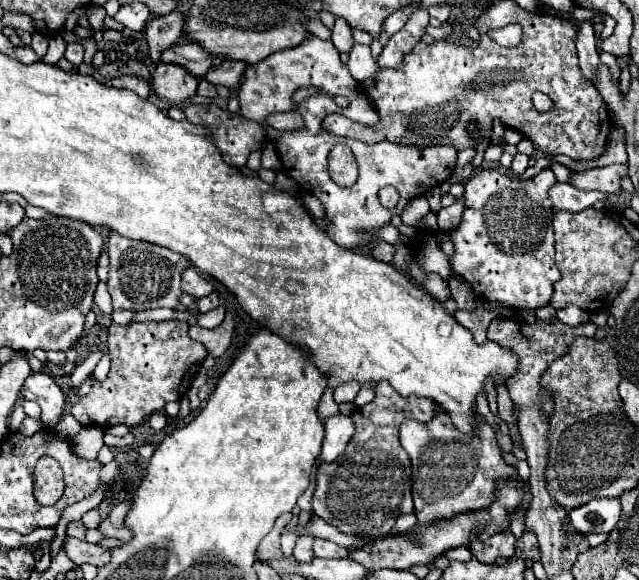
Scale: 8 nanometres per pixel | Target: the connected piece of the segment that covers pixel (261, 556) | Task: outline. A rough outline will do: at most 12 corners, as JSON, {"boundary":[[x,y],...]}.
{"boundary":[[291,512],[275,522],[257,548],[257,560],[283,558],[279,538]]}

